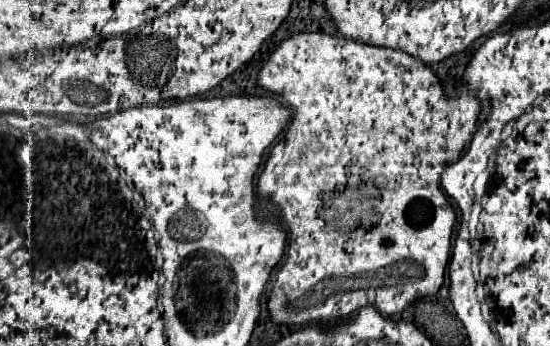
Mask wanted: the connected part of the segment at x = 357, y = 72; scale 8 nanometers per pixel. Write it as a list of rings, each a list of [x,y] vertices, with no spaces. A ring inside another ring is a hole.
[[[307,32],[295,34],[277,46],[277,50],[271,54],[271,58],[265,62],[265,66],[259,72],[259,86],[263,90],[279,96],[293,110],[293,118],[291,118],[291,124],[285,132],[285,138],[277,146],[273,146],[271,156],[265,162],[265,168],[259,176],[259,196],[271,198],[275,204],[279,204],[279,208],[283,212],[283,220],[289,228],[289,248],[287,248],[289,256],[285,256],[285,264],[277,270],[277,282],[275,282],[273,292],[269,296],[269,302],[267,302],[271,320],[275,324],[297,324],[297,326],[337,322],[339,318],[347,318],[349,314],[353,314],[355,310],[359,310],[363,306],[375,306],[381,314],[393,316],[393,314],[401,314],[417,298],[435,294],[445,280],[445,268],[449,262],[449,248],[451,248],[451,232],[455,226],[455,212],[453,212],[447,196],[441,190],[439,176],[451,160],[459,160],[461,152],[465,150],[467,140],[471,140],[475,136],[481,102],[471,94],[461,94],[459,98],[447,100],[443,96],[441,82],[429,70],[429,66],[421,64],[419,60],[415,60],[409,54],[403,54],[401,50],[377,48],[377,46],[361,44],[361,42],[355,42],[349,38],[339,38],[339,36],[329,36],[329,34],[307,34]],[[359,184],[373,186],[379,192],[379,194],[371,196],[373,210],[365,212],[365,216],[361,218],[361,224],[339,226],[337,220],[327,220],[327,218],[319,216],[319,210],[325,206],[323,204],[325,192],[341,194],[343,190],[347,190],[347,186],[359,186]]]

